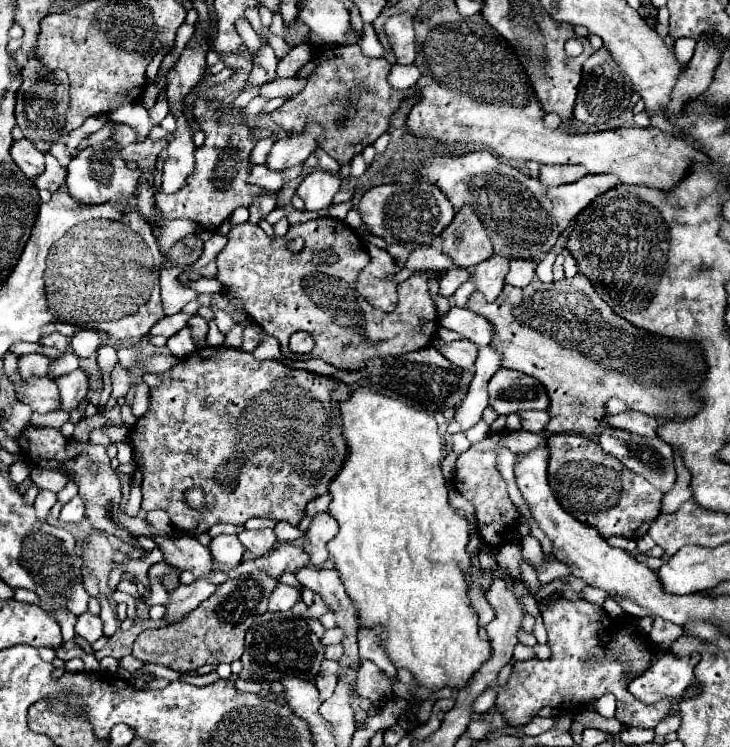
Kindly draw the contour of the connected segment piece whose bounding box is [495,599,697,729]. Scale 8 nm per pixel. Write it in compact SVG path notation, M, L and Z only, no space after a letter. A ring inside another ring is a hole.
M559 599L543 605L543 623L549 635L547 645L551 649L551 657L511 661L513 671L507 685L499 689L495 699L503 719L511 727L521 727L529 723L543 707L573 709L587 701L599 699L605 693L613 693L617 699L615 717L623 725L655 729L655 725L669 715L675 701L697 695L697 689L689 687L679 699L663 699L653 705L639 703L639 699L635 699L627 689L631 683L629 675L641 675L647 671L655 649L645 633L629 631L626 626L614 622L619 621L609 617L601 605L593 605L585 599Z

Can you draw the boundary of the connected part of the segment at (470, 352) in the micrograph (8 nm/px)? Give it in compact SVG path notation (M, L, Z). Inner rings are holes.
M461 339L461 341L453 341L453 343L447 343L441 347L441 353L455 365L463 367L463 369L471 369L473 363L475 363L475 357L477 357L477 345L467 341L467 339Z

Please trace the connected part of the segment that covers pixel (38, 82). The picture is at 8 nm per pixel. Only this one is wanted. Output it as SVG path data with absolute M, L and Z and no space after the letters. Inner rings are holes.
M31 59L23 71L23 85L17 93L17 107L15 107L15 117L17 125L23 131L25 139L33 143L35 149L41 153L47 153L49 147L61 137L61 127L63 127L63 117L69 107L69 81L67 75L53 75L47 71L39 59Z

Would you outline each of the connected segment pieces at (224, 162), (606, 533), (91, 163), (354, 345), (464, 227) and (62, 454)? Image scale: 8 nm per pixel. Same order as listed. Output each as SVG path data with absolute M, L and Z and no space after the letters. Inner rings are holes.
M197 101L193 115L201 127L201 131L207 135L203 147L195 151L195 171L185 179L185 185L177 193L155 193L157 207L167 219L189 219L197 225L217 229L223 219L227 219L237 207L249 207L253 201L253 195L263 193L263 189L249 185L245 179L251 171L249 153L255 147L253 131L239 123L235 117L225 115L217 109L225 109L221 103L209 103L209 101Z
M555 433L547 439L547 447L551 453L549 485L567 513L597 529L605 539L611 535L639 539L649 531L651 521L661 513L663 495L647 479L607 455L597 441L577 433Z
M87 147L77 153L77 157L69 163L69 175L67 175L67 191L79 205L103 205L103 203L115 203L117 211L125 211L127 203L131 203L131 197L137 191L139 173L129 171L123 157L115 149L105 147Z
M319 217L319 219L313 219L313 221L307 221L307 223L303 223L303 225L293 225L293 227L289 227L289 231L287 231L287 235L285 237L277 237L277 235L265 235L265 231L259 227L259 225L251 225L251 223L243 223L243 225L235 225L233 229L231 229L231 233L229 233L229 243L225 245L225 249L217 255L217 267L219 267L219 281L223 281L223 285L225 285L225 289L231 293L231 295L235 295L235 297L239 297L243 303L245 303L245 309L247 309L247 313L265 329L265 333L269 333L269 335L273 335L279 343L281 343L281 351L283 351L283 355L287 355L287 357L291 357L291 355L295 355L295 353L291 353L291 349L289 349L289 337L293 335L293 333L297 333L297 331L305 331L305 333L309 333L311 337L313 337L313 341L315 341L315 347L313 347L313 351L309 351L305 357L319 357L319 359L323 359L323 361L327 361L327 363L331 363L331 365L335 365L337 369L353 369L353 367L359 367L361 363L365 363L365 361L369 361L369 359L373 359L373 357L387 357L387 355L405 355L405 353L409 353L409 351L417 351L417 349L423 349L423 347L427 347L429 343L431 343L431 339L435 337L435 329L437 329L437 323L439 323L439 315L437 315L437 309L435 309L435 303L433 303L433 299L431 299L431 295L429 295L429 287L427 287L427 279L425 279L425 275L421 275L421 273L413 273L413 277L411 279L407 279L405 283L401 283L397 289L397 293L399 293L399 303L397 303L397 309L393 311L393 313L383 313L383 311L377 311L375 307L371 307L365 299L361 299L359 295L357 295L357 289L355 289L355 281L357 281L357 275L361 273L361 269L363 267L367 267L367 263L369 263L369 255L367 255L367 251L365 251L365 247L363 245L357 245L357 235L355 235L355 231L349 227L349 225L345 225L343 221L337 221L337 219L333 219L333 217ZM293 237L303 237L305 239L305 249L299 253L299 255L291 255L289 251L287 251L287 241L289 239L293 239ZM323 247L333 247L335 249L335 253L339 255L339 261L335 263L335 265L313 265L311 263L311 259L313 259L313 253L315 251L319 251L319 249L323 249Z
M463 207L455 213L453 223L441 233L441 237L443 253L449 255L457 267L475 267L493 255L493 245L471 207Z
M29 425L27 429L21 431L21 435L17 437L17 443L21 447L23 461L31 469L53 469L53 471L71 475L75 479L75 483L79 487L79 495L83 495L83 501L85 501L85 517L89 519L93 529L115 535L117 539L121 539L123 543L127 543L131 547L139 547L137 537L131 531L119 527L111 519L111 507L115 507L115 503L121 503L121 485L119 485L117 473L109 465L109 455L103 445L95 445L91 441L79 443L75 439L63 437L59 429L33 427L33 425Z

